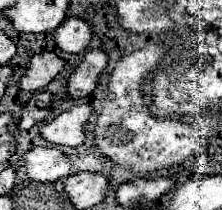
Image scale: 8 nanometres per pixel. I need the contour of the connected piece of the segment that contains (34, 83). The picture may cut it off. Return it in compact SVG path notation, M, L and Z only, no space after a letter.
M40 52L30 58L20 78L18 88L26 92L34 92L44 88L54 76L64 68L64 60L60 60L54 52Z

